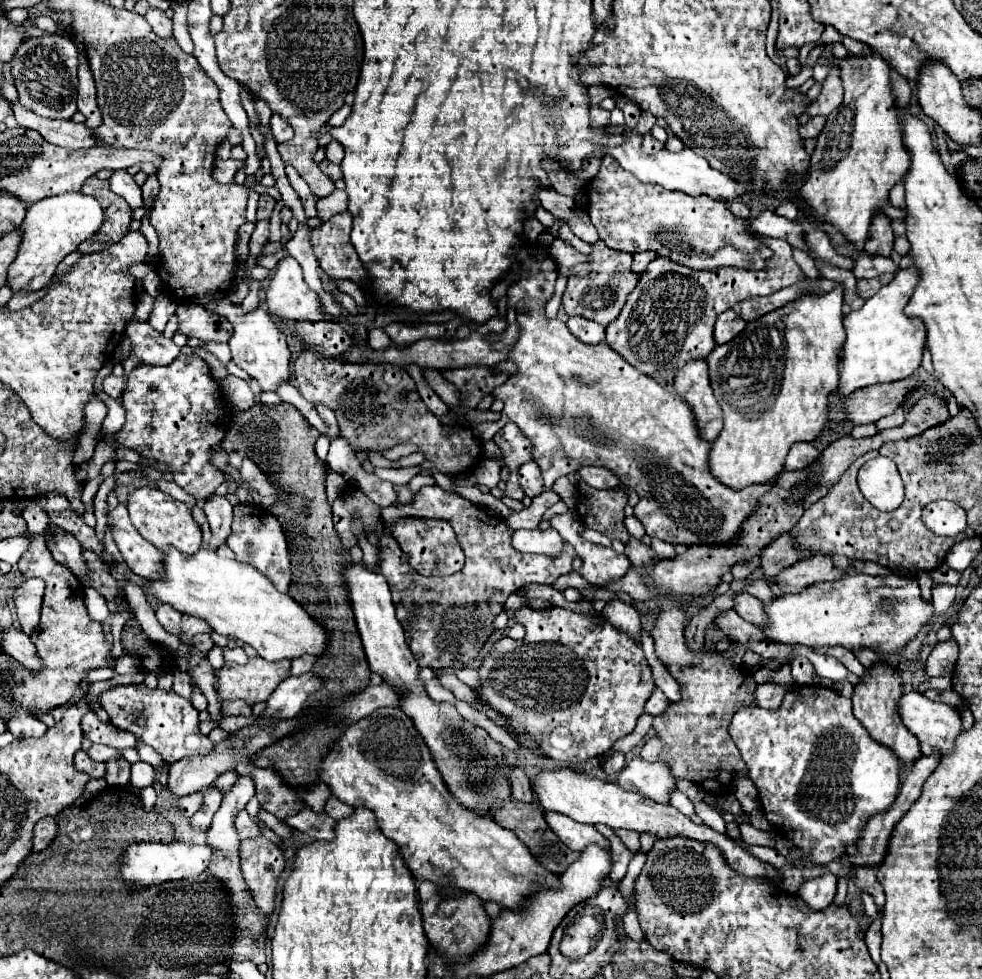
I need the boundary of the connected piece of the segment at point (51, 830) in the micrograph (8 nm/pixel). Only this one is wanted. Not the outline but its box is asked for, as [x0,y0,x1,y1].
[33,817,57,851]

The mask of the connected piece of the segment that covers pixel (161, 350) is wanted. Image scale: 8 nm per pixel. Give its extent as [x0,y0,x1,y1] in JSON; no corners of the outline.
[125,319,181,365]

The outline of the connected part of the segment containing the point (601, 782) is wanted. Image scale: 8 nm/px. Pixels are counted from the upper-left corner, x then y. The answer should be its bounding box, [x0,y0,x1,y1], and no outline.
[531,767,777,879]

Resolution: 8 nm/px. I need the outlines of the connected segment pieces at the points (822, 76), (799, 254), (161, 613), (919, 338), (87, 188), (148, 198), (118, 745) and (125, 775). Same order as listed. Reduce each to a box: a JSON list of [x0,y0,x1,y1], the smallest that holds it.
[[813,59,837,83],[793,249,820,279],[155,605,181,635],[835,269,925,397],[79,177,131,255],[141,173,160,210],[81,711,137,749],[105,759,131,785]]

